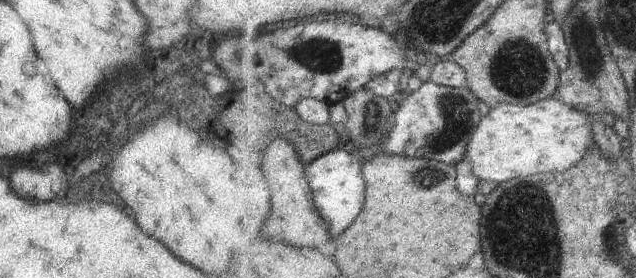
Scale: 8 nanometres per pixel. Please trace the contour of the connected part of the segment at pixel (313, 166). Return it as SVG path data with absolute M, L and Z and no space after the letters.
M338 147L318 156L305 165L305 174L314 193L315 203L322 217L331 229L331 242L337 239L356 221L362 213L366 199L366 182L362 175L362 166L350 153Z

